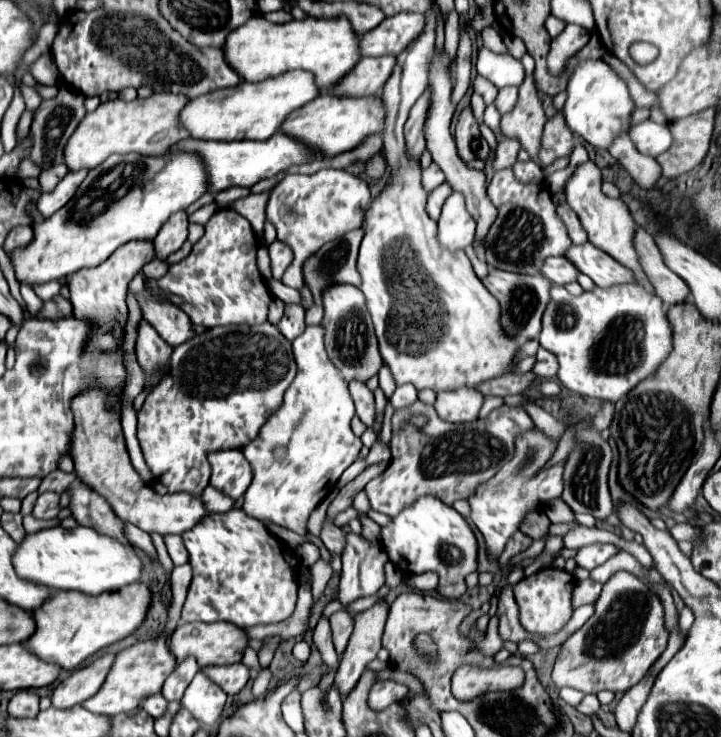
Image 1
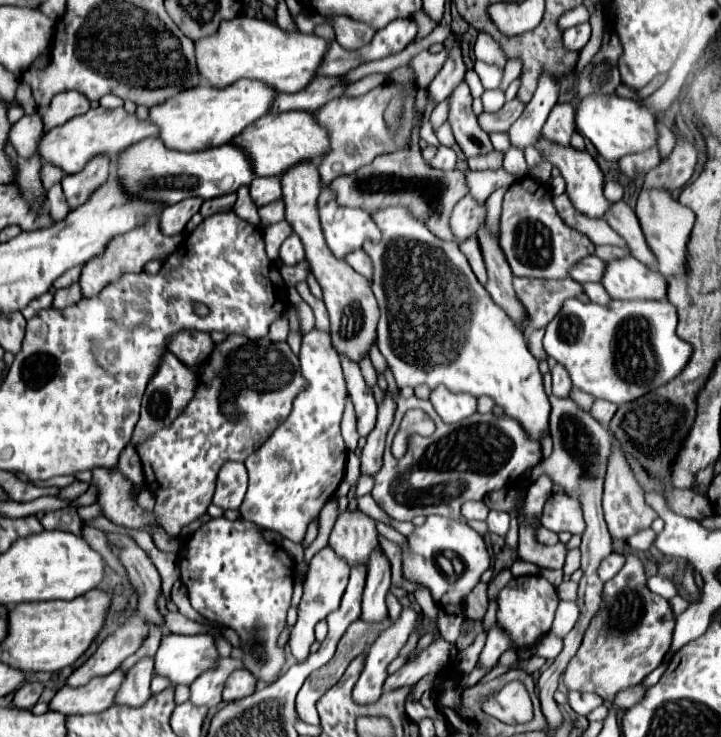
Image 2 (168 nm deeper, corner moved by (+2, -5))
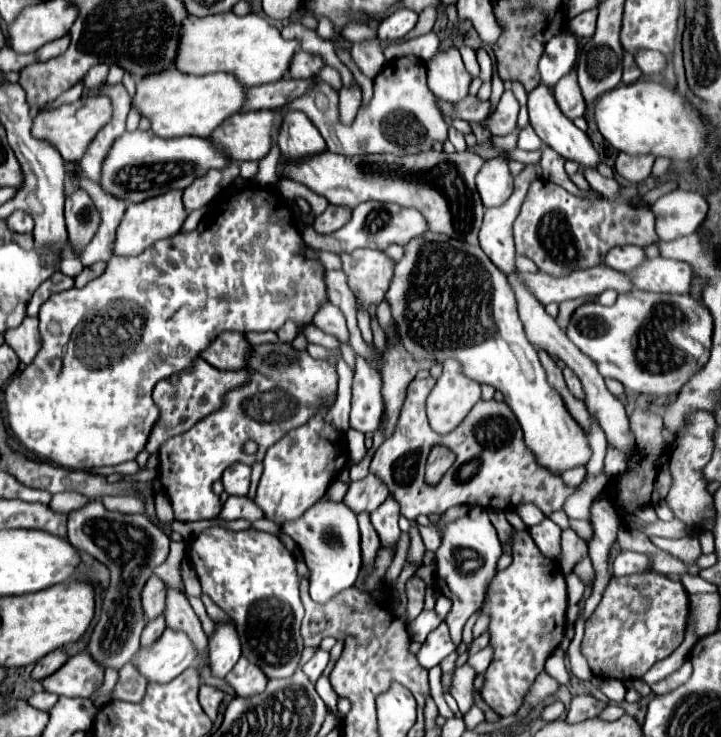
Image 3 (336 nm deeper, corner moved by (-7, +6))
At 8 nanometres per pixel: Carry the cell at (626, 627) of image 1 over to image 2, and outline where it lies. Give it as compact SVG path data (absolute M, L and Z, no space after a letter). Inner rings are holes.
M632 551L624 555L626 565L614 579L604 583L600 611L590 621L578 653L562 675L570 691L592 691L606 701L612 701L618 691L642 683L662 663L674 633L670 603L648 589L640 557Z

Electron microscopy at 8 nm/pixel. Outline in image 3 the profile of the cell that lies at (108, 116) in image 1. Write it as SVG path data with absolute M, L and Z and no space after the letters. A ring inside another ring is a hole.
M87 94L85 98L79 98L73 104L63 104L59 110L39 112L33 118L33 136L49 140L61 152L65 162L79 162L81 156L85 156L87 144L93 142L93 136L97 136L97 132L105 124L109 124L111 118L113 118L111 100L107 96L101 96L101 94L99 96Z

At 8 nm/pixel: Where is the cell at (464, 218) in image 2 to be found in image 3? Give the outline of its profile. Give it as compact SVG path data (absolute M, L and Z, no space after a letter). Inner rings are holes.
M501 156L491 158L477 174L477 190L485 208L501 206L513 192L513 176Z

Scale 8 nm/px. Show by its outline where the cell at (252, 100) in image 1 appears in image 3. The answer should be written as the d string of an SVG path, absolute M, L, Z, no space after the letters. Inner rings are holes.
M165 70L155 76L137 80L137 94L133 104L143 116L151 120L151 130L161 138L181 136L203 136L209 138L217 126L229 116L243 110L247 100L247 88L233 74L205 74L191 76L179 70Z

